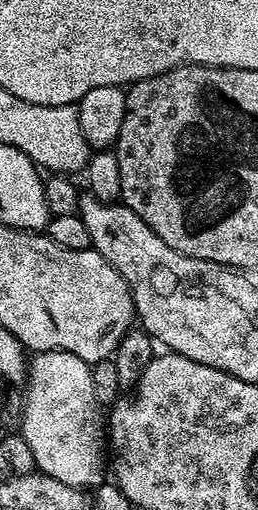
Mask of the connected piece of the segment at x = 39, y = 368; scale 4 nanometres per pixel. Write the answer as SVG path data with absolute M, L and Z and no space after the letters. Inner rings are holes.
M60 349L34 354L27 366L26 389L21 436L25 439L25 443L29 443L29 451L33 451L36 470L61 483L80 487L98 486L101 481L98 473L99 464L103 461L103 445L105 449L105 421L104 418L103 421L99 418L101 409L93 395L91 365L77 359L77 355Z

